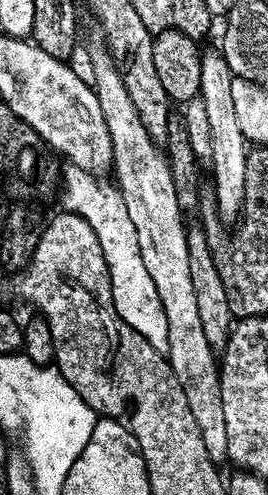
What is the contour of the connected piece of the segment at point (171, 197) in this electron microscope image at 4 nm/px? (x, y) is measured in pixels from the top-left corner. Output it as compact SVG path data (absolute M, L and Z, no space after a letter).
M94 47L90 54L96 70L94 94L100 99L100 111L104 111L108 135L112 137L112 177L122 192L128 215L132 215L136 239L140 239L140 256L144 258L144 267L148 267L148 275L152 275L156 283L156 292L168 319L168 360L184 391L184 399L188 399L192 419L196 419L196 427L200 427L204 448L212 460L222 463L228 458L228 426L224 423L220 365L208 347L208 339L204 339L204 327L196 308L192 271L188 271L188 229L182 226L184 216L176 203L170 163L159 142L150 137L144 123L140 123L140 115L136 115L136 107L124 88L118 64L110 58L110 50Z

